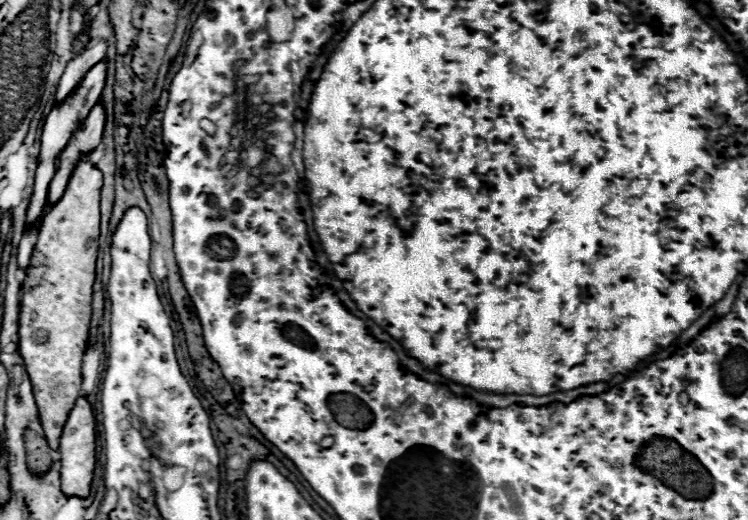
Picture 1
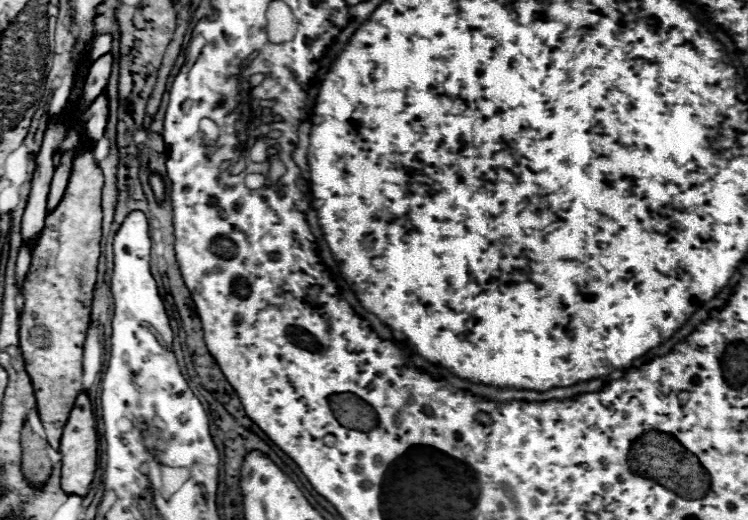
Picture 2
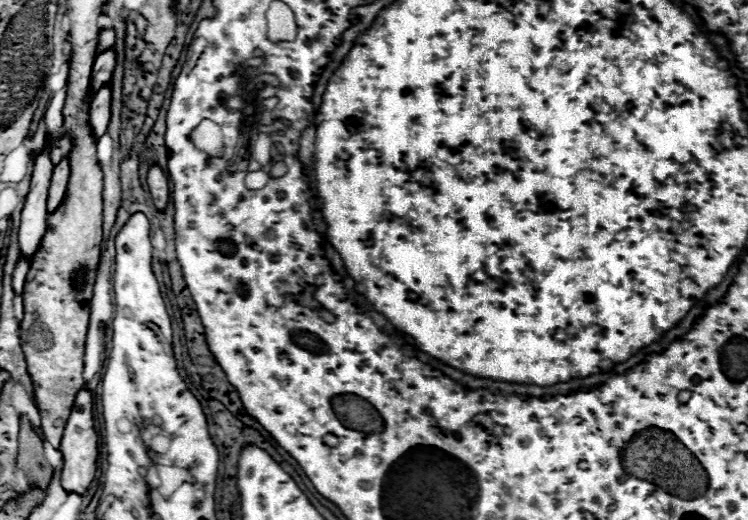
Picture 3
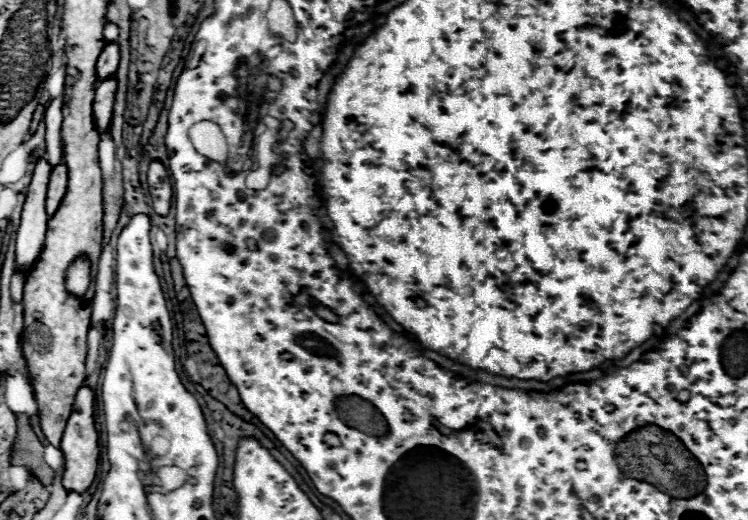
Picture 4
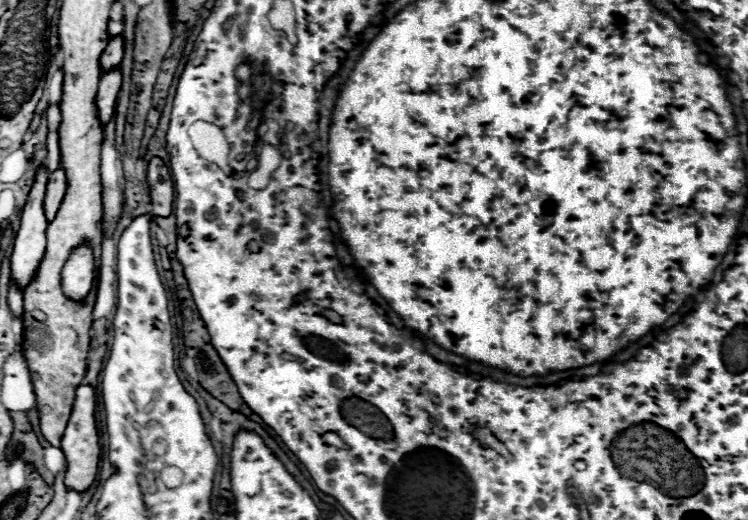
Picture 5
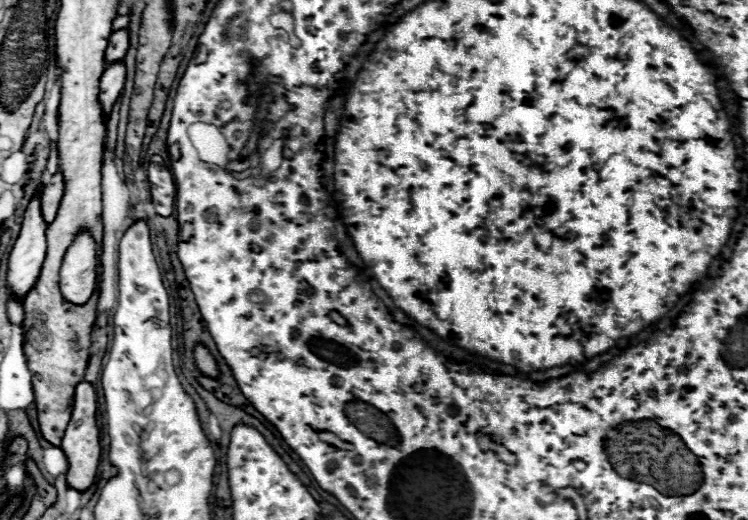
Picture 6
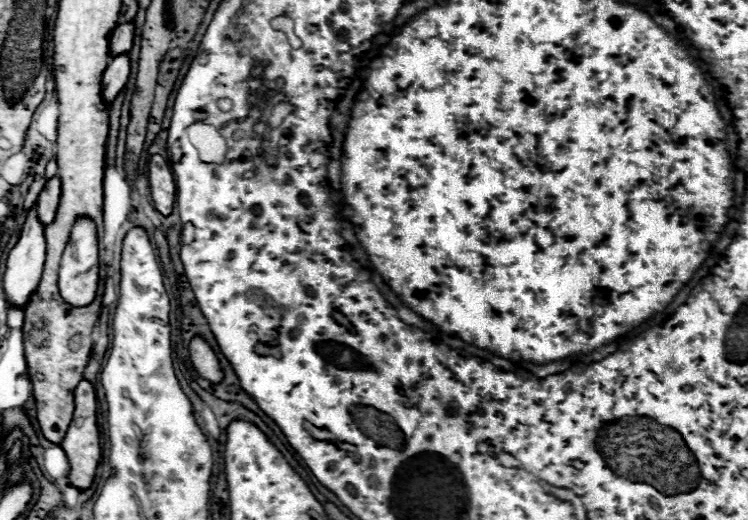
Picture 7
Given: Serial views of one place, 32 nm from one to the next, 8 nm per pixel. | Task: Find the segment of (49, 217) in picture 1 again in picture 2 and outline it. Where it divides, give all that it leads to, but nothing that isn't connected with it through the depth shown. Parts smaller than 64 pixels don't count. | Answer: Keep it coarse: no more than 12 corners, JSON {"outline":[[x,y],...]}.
{"outline":[[80,150],[22,284],[20,350],[54,450],[82,392],[102,170]]}

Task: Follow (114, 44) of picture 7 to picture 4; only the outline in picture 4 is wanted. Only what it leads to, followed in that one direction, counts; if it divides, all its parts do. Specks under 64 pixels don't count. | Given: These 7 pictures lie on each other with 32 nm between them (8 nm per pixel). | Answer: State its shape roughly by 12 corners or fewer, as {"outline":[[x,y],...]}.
{"outline":[[108,44],[96,62],[96,84],[118,68],[118,44]]}

